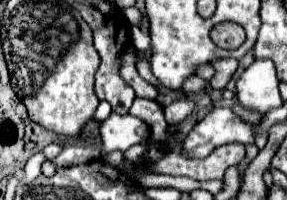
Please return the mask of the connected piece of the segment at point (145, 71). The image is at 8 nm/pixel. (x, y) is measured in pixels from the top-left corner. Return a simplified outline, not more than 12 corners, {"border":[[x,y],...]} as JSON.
{"border":[[150,54],[136,62],[137,72],[143,80],[153,86],[159,86],[157,78],[151,74]]}

